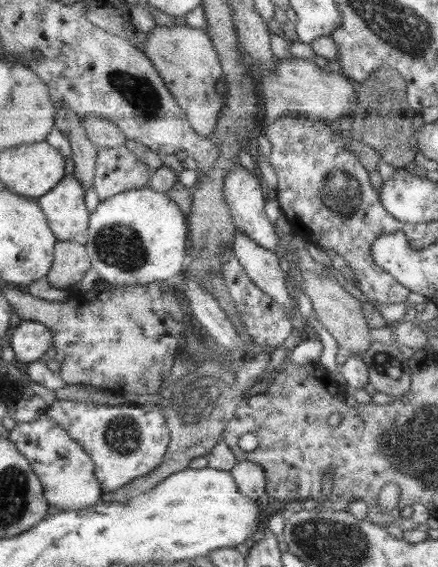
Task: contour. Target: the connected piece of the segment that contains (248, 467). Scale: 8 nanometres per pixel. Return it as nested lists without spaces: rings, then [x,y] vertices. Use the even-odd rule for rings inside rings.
[[[249,460],[237,461],[236,466],[231,470],[237,486],[245,495],[260,498],[267,492],[267,476],[264,469]]]

